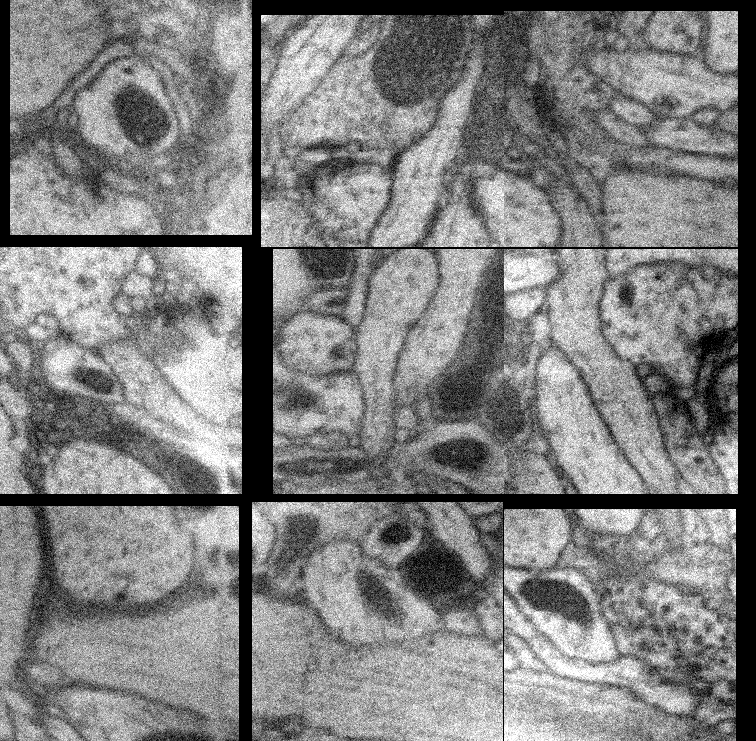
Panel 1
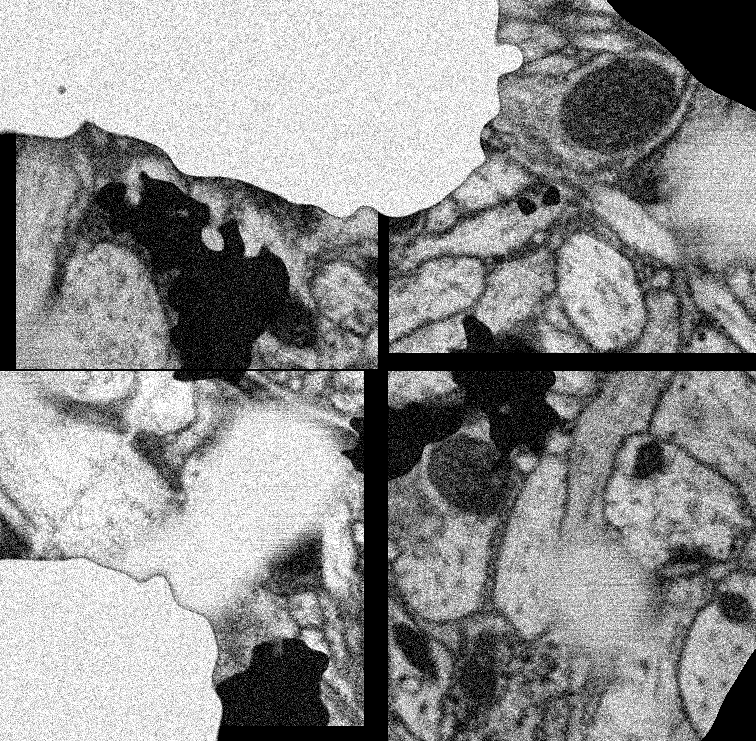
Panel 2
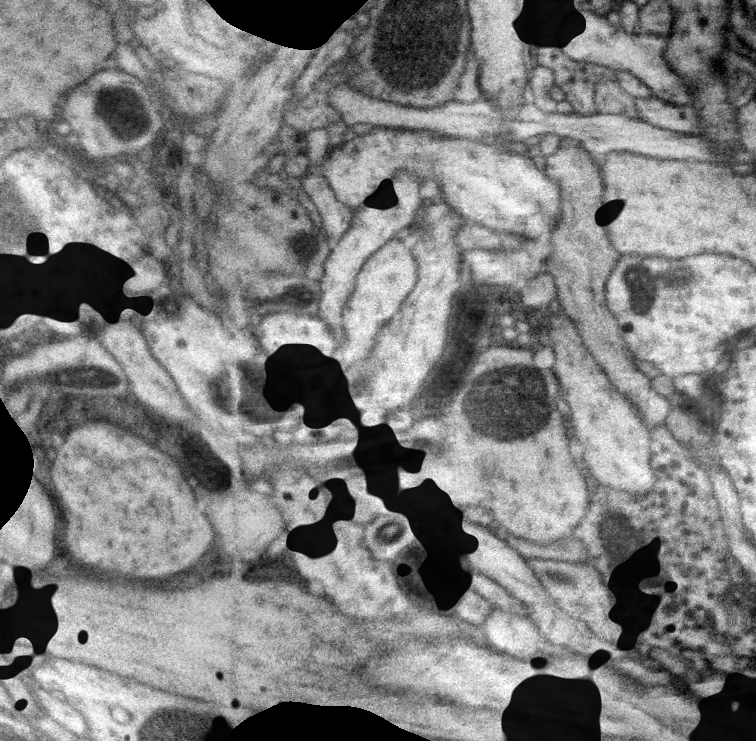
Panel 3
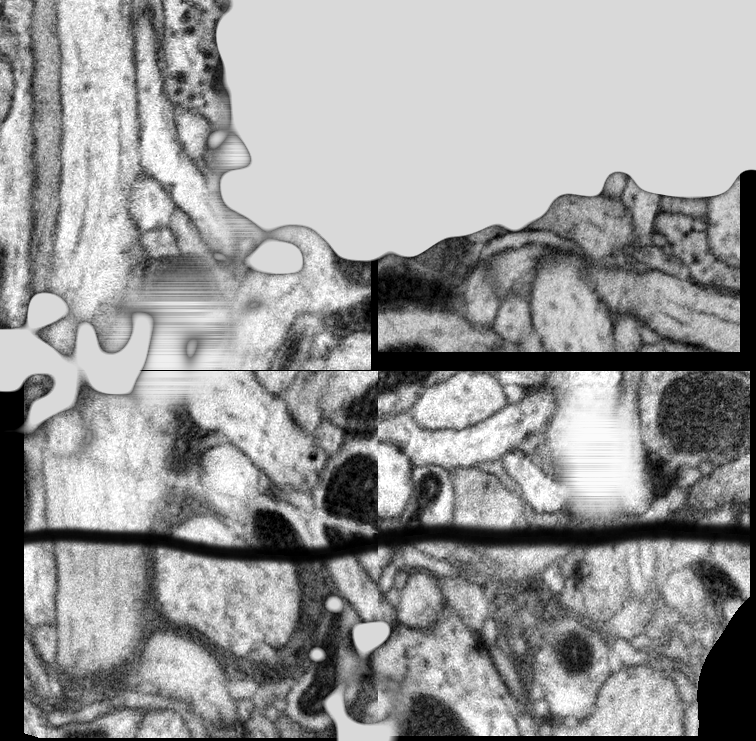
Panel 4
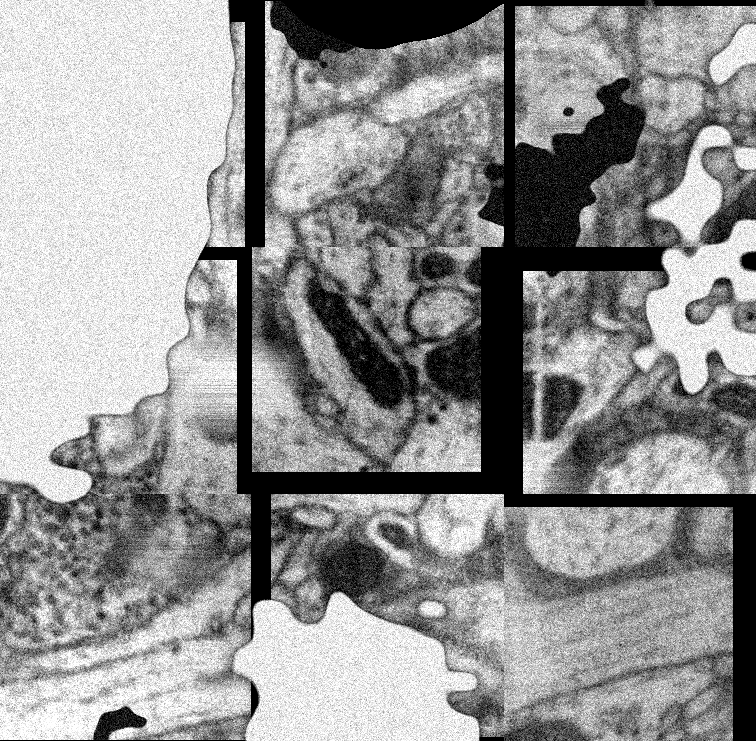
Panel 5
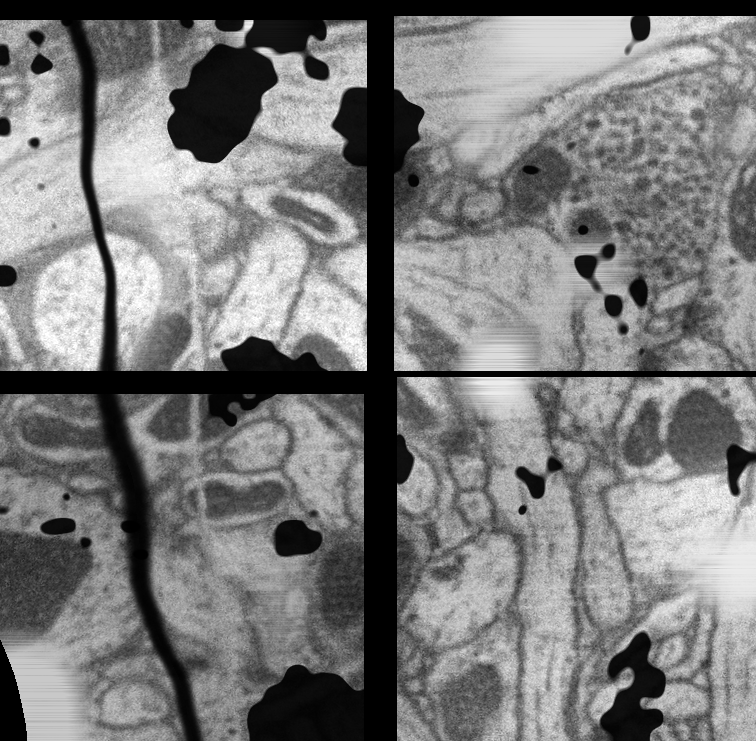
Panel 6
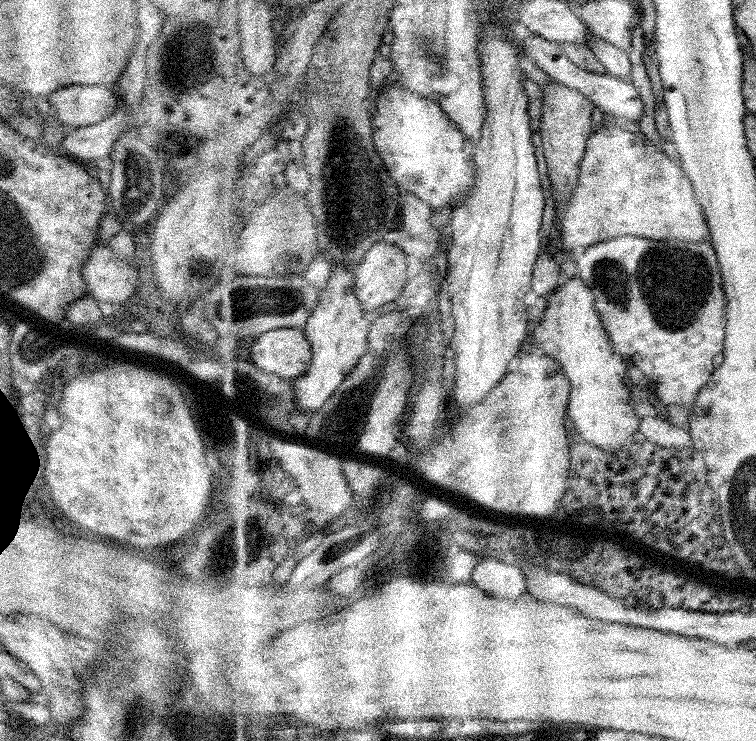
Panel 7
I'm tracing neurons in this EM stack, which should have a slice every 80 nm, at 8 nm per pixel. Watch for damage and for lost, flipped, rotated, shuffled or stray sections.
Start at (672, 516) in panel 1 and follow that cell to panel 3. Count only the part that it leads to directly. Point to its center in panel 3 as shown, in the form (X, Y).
(583, 259)

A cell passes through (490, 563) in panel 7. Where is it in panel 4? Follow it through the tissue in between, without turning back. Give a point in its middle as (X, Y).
(151, 206)

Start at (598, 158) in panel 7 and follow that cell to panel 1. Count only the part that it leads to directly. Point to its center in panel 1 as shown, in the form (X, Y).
(654, 222)

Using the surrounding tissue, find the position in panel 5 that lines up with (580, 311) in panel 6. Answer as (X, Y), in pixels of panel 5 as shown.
(160, 433)

